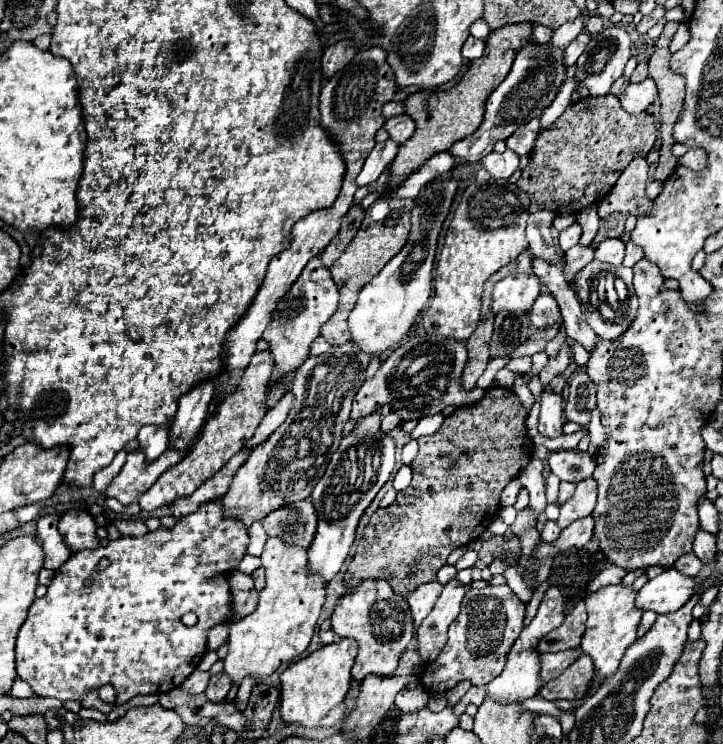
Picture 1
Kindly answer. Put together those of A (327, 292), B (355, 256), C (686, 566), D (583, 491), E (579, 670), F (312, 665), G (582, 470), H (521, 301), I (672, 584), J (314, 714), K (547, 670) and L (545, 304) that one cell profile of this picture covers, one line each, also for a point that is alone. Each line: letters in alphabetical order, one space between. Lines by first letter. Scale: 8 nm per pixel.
A
B
C
D
E
F J
G
H
I
K
L

